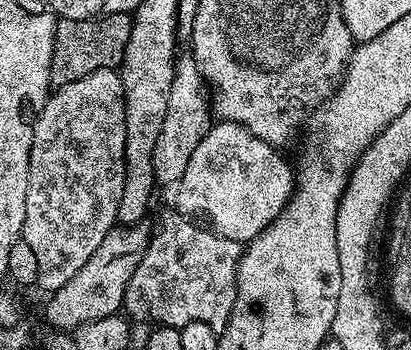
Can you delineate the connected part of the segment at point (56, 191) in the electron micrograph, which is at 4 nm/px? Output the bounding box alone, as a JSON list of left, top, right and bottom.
[22,69,126,295]

